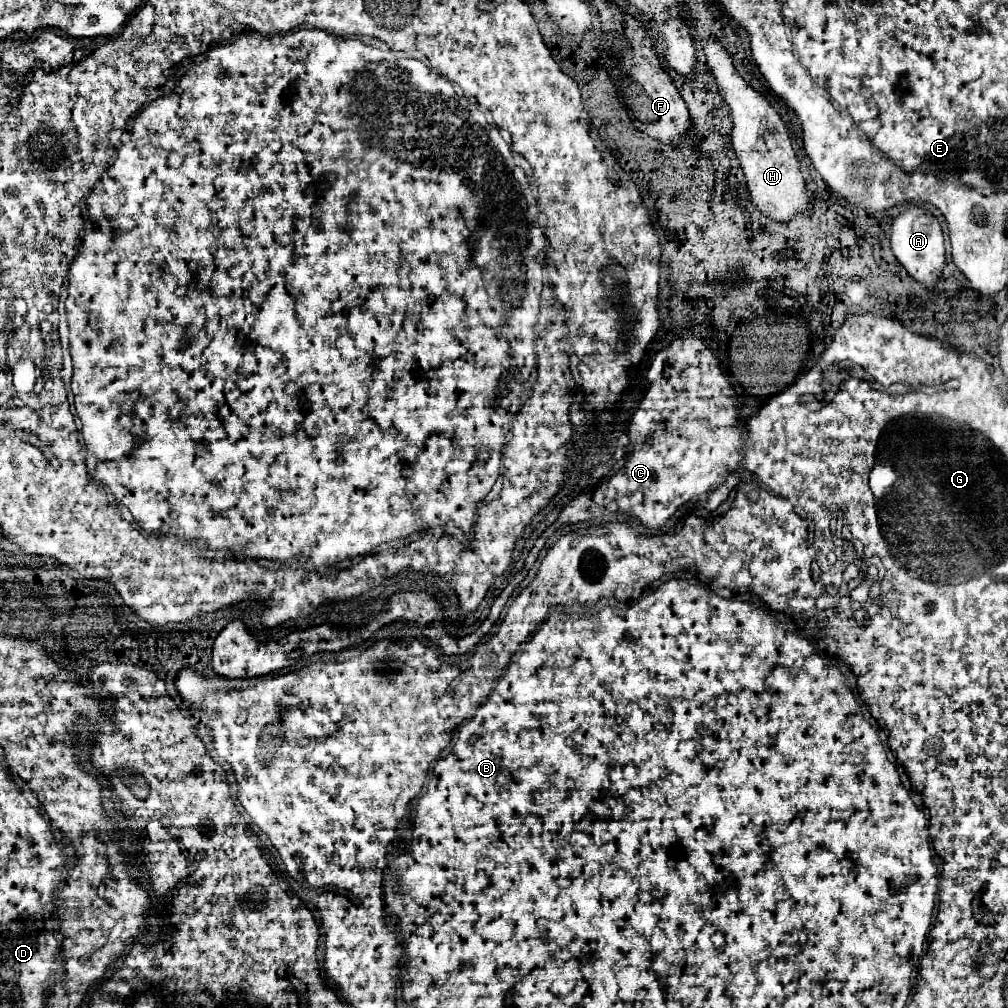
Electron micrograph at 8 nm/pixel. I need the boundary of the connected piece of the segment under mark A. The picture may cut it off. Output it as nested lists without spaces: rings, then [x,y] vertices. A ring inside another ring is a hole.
[[[911,207],[903,211],[891,223],[891,249],[897,261],[907,269],[907,273],[925,287],[931,287],[939,281],[941,269],[945,265],[945,245],[943,231],[939,221],[923,207]]]

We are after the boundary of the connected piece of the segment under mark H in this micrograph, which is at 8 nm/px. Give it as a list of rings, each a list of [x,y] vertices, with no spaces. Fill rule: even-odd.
[[[711,39],[705,45],[705,55],[711,73],[719,83],[719,91],[725,103],[731,107],[733,149],[745,173],[753,205],[773,221],[791,221],[797,213],[803,213],[809,207],[809,193],[805,179],[799,171],[799,161],[791,147],[785,123],[781,121],[779,113],[769,105],[769,101],[761,93],[751,89],[743,81],[743,77],[739,77],[737,69],[733,67],[731,55],[725,53],[725,47],[721,43]]]

